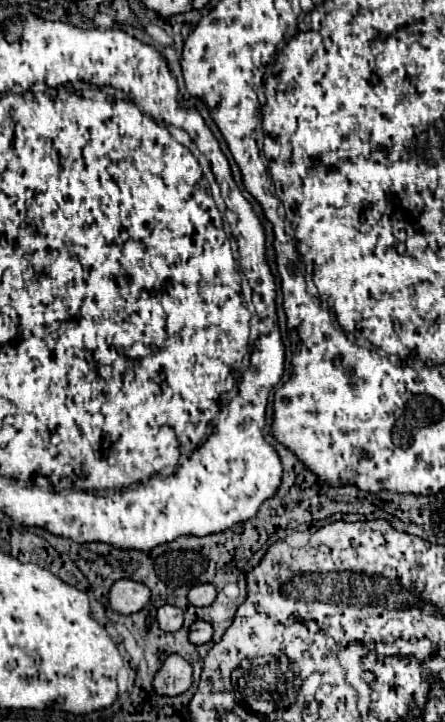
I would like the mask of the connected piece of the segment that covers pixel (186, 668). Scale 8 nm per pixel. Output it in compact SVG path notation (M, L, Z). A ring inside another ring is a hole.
M178 654L166 658L162 668L152 680L152 686L158 694L164 696L178 696L192 686L192 666Z

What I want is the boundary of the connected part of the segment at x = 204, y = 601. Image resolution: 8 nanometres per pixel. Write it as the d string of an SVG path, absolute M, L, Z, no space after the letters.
M198 584L188 592L188 600L194 606L210 606L216 598L216 586L214 584Z

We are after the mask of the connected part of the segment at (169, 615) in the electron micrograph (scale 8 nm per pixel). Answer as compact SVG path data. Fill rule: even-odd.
M166 604L166 606L158 608L158 624L164 632L176 632L184 624L184 614L178 606Z

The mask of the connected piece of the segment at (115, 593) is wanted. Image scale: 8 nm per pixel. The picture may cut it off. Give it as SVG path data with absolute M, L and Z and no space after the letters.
M118 580L110 588L110 606L120 614L134 614L150 604L150 588L134 580Z

